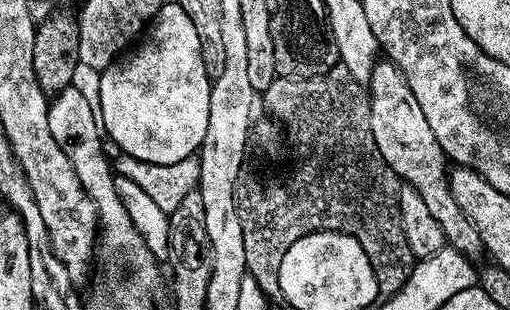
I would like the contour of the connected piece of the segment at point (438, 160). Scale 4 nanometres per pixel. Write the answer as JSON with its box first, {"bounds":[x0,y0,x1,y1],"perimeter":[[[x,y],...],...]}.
{"bounds":[368,58,486,261],"perimeter":[[[387,58],[381,59],[374,66],[368,105],[370,130],[374,134],[374,142],[382,158],[407,187],[418,190],[418,195],[425,200],[430,214],[434,214],[438,226],[442,226],[447,247],[458,250],[470,261],[479,261],[479,256],[483,257],[486,249],[474,222],[470,222],[462,206],[454,202],[454,194],[448,185],[450,168],[446,163],[442,146],[438,146],[438,138],[434,138],[434,130],[430,130],[430,122],[426,122],[426,114],[422,114],[422,106],[418,106],[418,98],[414,98],[414,90],[410,90],[406,78]]]}

